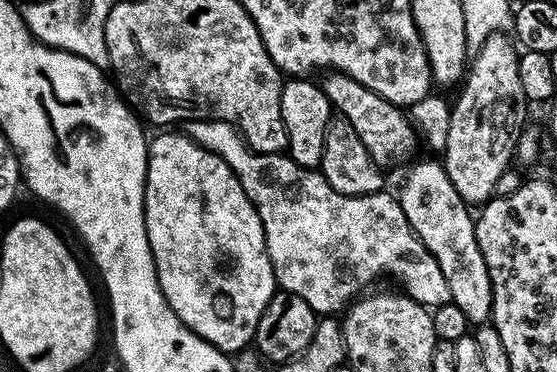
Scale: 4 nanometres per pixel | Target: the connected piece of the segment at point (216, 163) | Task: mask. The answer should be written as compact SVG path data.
M169 129L166 131L169 131L166 135L157 135L154 139L152 136L148 140L149 164L145 174L145 228L147 229L147 241L151 245L151 253L155 261L157 280L161 286L161 292L167 301L167 305L171 305L171 309L179 317L179 321L183 321L183 325L187 329L191 329L200 339L226 353L244 351L256 340L257 326L261 320L261 314L267 309L273 292L278 290L277 278L273 272L271 257L267 253L267 245L265 244L263 221L259 221L259 213L255 209L255 205L251 205L247 193L243 193L243 185L239 185L239 181L235 177L235 173L231 173L227 161L223 161L215 153L203 149L195 141L187 138L184 133L177 132L176 135L173 132L176 130Z

